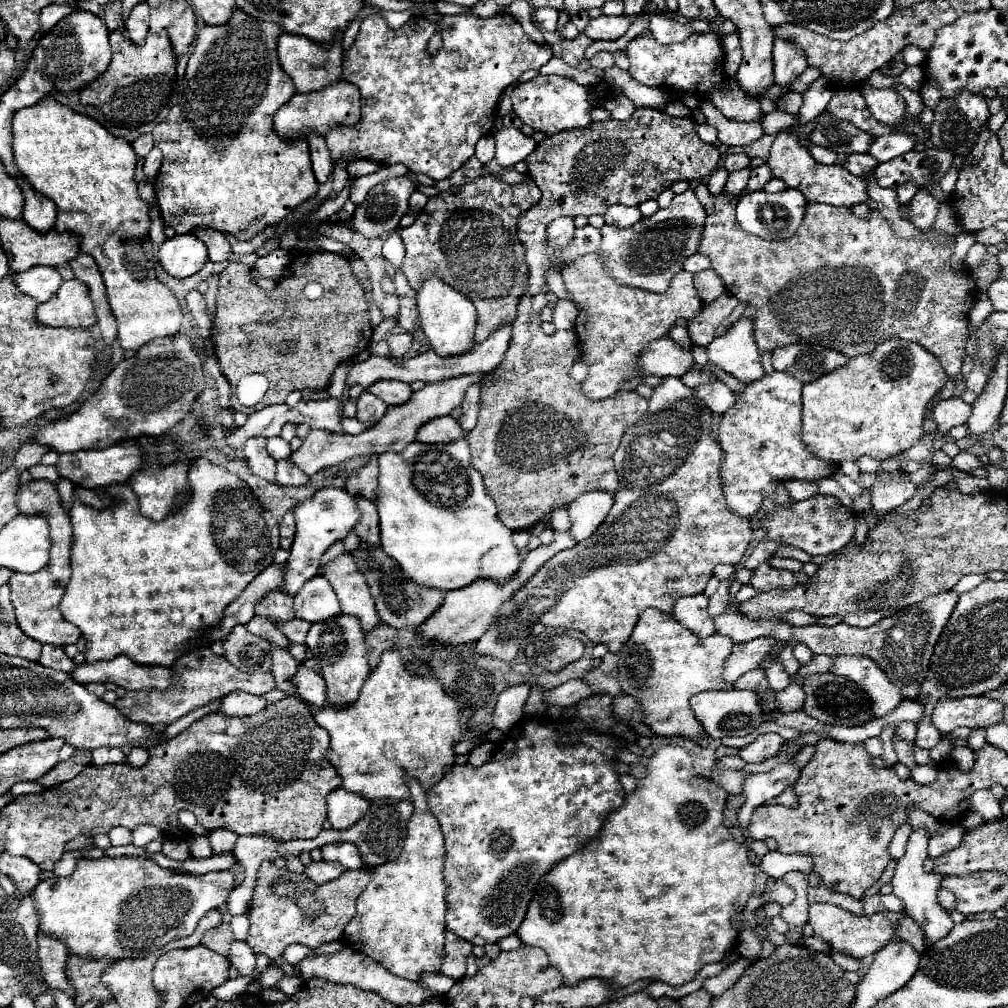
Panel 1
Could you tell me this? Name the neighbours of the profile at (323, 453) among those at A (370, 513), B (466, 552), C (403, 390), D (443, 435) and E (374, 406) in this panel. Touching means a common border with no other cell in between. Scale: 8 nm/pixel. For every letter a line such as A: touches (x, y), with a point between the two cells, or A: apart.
A: apart
B: touches (398, 451)
C: touches (402, 403)
D: touches (427, 421)
E: touches (381, 418)

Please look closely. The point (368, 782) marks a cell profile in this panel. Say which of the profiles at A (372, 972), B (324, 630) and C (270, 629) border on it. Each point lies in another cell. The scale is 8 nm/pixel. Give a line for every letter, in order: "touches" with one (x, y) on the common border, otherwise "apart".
A: apart
B: touches (357, 696)
C: apart

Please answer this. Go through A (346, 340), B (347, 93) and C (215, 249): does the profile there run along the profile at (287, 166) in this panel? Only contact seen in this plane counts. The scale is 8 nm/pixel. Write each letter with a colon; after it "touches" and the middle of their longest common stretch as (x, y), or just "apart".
A: apart
B: touches (275, 128)
C: touches (208, 227)

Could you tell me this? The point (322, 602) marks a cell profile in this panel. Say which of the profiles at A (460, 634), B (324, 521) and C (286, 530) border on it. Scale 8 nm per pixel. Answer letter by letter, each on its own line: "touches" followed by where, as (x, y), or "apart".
A: apart
B: touches (303, 584)
C: apart

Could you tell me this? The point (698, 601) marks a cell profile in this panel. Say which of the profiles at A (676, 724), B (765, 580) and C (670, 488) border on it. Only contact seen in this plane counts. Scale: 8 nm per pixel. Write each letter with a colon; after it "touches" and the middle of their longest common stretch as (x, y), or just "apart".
A: touches (689, 629)
B: apart
C: touches (683, 597)

